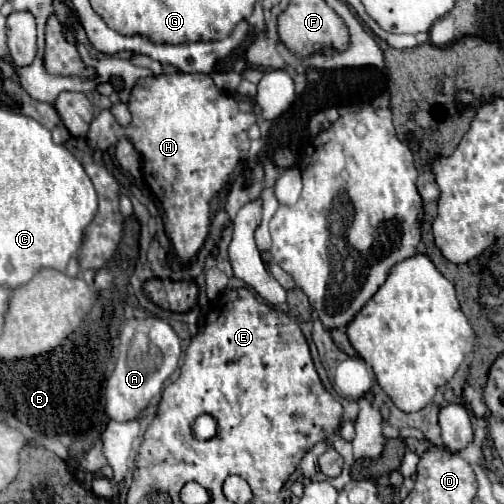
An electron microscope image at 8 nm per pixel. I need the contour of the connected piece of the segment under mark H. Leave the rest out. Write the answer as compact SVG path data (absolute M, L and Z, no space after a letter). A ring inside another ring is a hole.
M172 73L160 77L138 79L132 87L128 109L132 123L120 129L120 135L128 137L136 151L144 159L144 179L152 193L160 199L164 209L164 231L172 241L174 257L180 265L188 265L206 241L210 227L210 199L224 187L230 173L248 151L248 127L256 123L254 113L240 113L238 103L228 93L220 91L210 75L204 73Z

